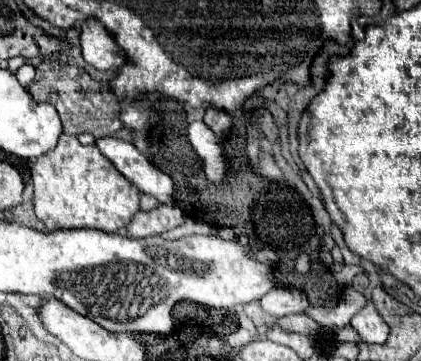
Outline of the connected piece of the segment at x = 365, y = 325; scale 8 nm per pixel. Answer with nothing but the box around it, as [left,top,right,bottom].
[351,300,390,344]

